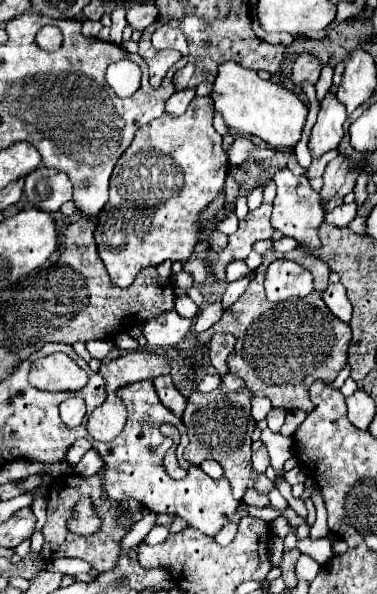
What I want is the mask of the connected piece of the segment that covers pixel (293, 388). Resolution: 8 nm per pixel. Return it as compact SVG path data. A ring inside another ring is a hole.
M269 249L263 255L263 263L255 271L255 279L249 283L249 289L223 313L221 321L215 323L209 331L197 335L199 345L207 345L213 333L231 333L235 335L234 352L228 358L230 373L239 375L247 381L247 389L257 397L269 397L273 407L283 409L303 409L311 411L311 401L307 399L307 387L315 379L333 381L347 363L347 347L351 341L351 329L347 323L339 321L321 301L319 293L299 299L295 303L269 303L263 289L263 277L269 263L275 259L291 259L301 267L309 269L315 275L319 287L327 285L329 267L309 253L303 255L301 249L289 253L277 253ZM243 352L243 355L239 355Z

